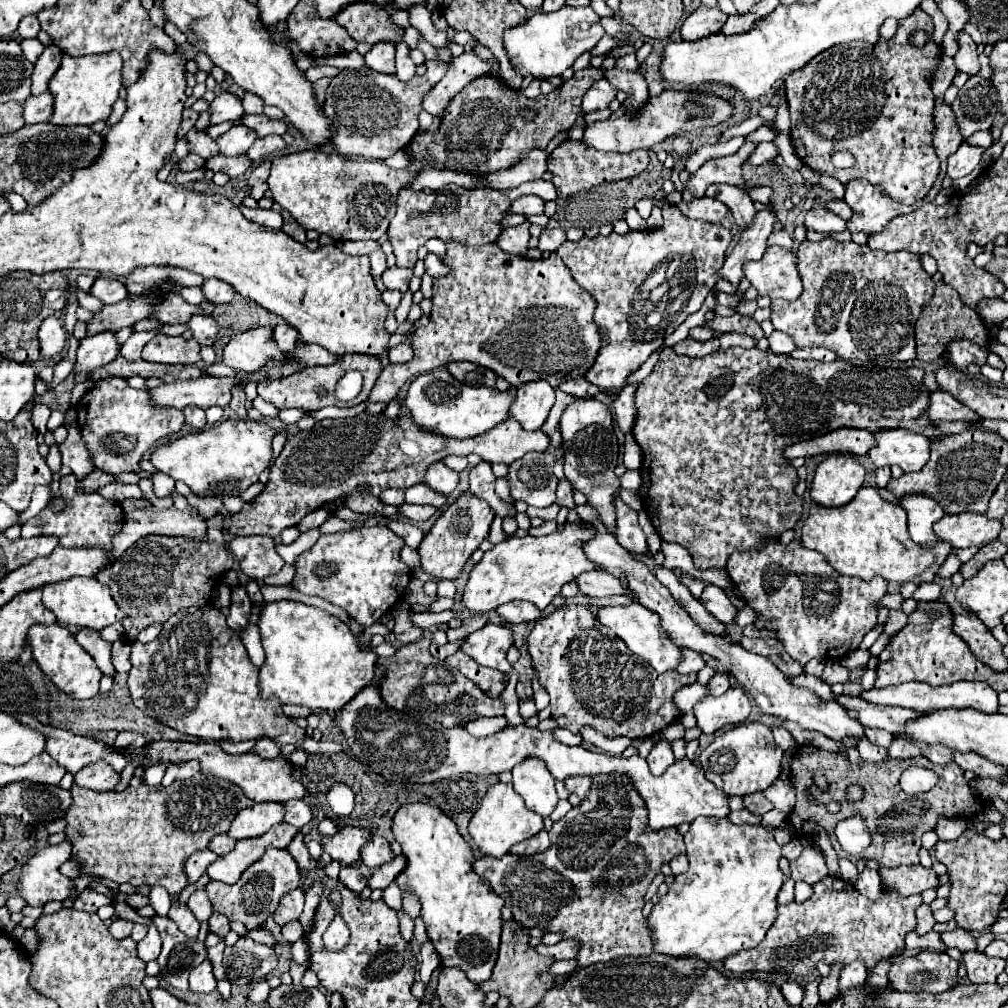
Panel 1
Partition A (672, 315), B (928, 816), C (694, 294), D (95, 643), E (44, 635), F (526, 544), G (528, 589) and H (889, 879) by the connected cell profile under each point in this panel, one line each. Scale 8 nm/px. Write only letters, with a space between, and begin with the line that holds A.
A C
B
D
E
F G
H

